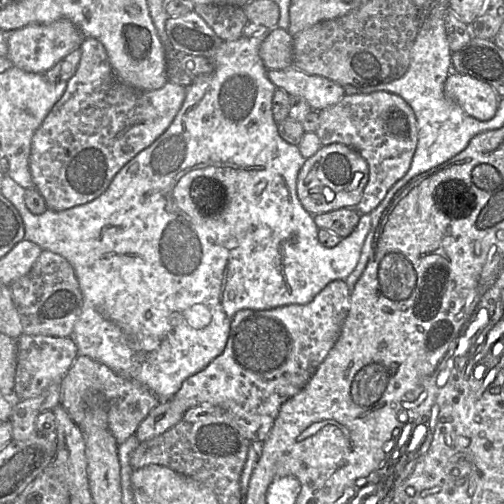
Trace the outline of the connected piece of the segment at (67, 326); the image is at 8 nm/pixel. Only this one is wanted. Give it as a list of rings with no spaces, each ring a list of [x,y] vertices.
[[[42,250],[31,270],[10,285],[11,299],[23,334],[70,337],[83,306],[83,296],[73,266],[63,256]]]

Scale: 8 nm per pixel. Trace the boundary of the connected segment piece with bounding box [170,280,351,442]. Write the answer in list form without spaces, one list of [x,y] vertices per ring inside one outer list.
[[[334,280],[307,303],[238,311],[232,319],[224,351],[203,369],[183,381],[170,399],[173,409],[185,413],[200,405],[220,407],[232,415],[250,442],[265,441],[281,406],[305,387],[336,343],[350,309],[350,293],[344,280]]]

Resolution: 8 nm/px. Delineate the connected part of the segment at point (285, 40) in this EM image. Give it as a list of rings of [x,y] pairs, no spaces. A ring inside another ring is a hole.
[[[274,27],[262,41],[259,56],[269,70],[282,70],[293,65],[293,36],[285,29]]]

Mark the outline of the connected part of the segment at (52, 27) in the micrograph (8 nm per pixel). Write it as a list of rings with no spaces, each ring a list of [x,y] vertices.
[[[66,18],[47,24],[33,23],[13,30],[8,34],[8,52],[6,57],[11,61],[14,67],[20,68],[27,72],[45,74],[72,51],[80,48],[84,38],[84,35],[75,26],[75,24]]]

